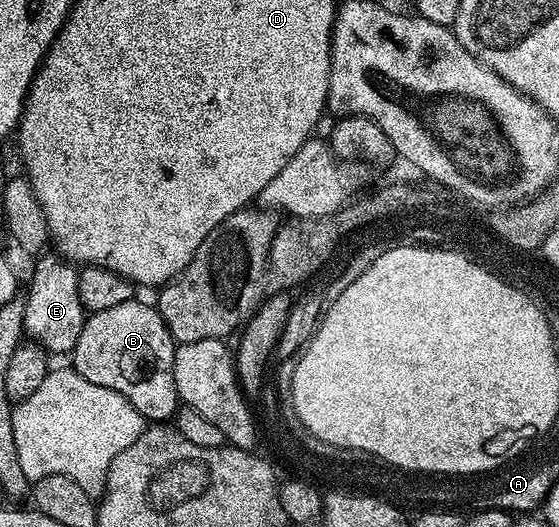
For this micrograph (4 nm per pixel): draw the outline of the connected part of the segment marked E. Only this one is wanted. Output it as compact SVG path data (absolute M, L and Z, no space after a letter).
M46 252L37 259L34 275L30 278L30 291L20 310L20 322L31 339L46 349L47 355L69 355L80 340L80 328L84 328L87 310L80 304L78 270L67 259L54 252Z

